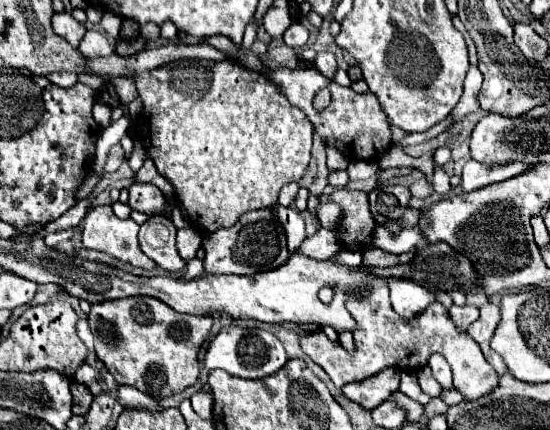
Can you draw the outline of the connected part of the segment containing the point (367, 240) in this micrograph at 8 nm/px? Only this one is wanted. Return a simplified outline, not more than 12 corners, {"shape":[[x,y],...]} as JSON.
{"shape":[[336,189],[320,203],[342,209],[344,249],[370,249],[376,221],[368,193]]}

